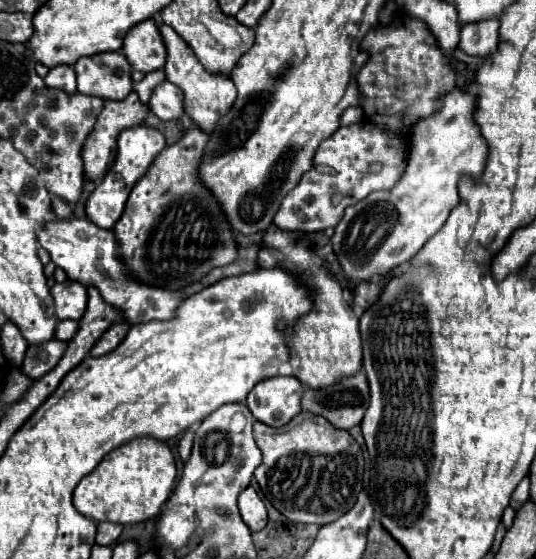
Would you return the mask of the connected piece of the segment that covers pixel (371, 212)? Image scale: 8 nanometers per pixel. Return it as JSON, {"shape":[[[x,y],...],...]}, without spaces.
{"shape":[[[454,87],[452,91],[444,93],[440,97],[440,109],[424,119],[418,119],[418,123],[412,127],[408,167],[402,179],[396,183],[396,187],[390,191],[374,191],[366,199],[346,209],[342,221],[334,229],[332,249],[336,253],[338,263],[342,265],[342,271],[346,271],[346,275],[350,277],[350,285],[410,261],[424,247],[424,243],[444,225],[450,209],[454,209],[460,203],[458,195],[460,177],[466,175],[476,181],[482,175],[488,161],[488,143],[478,131],[480,125],[474,123],[476,109],[478,109],[478,97],[474,91]]]}

